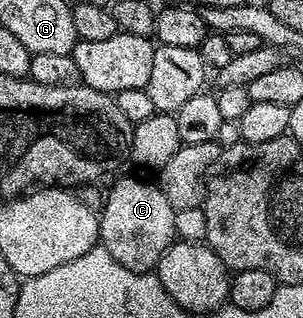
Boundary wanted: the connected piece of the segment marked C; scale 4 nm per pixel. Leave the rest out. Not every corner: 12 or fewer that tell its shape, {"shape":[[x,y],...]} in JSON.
{"shape":[[120,178],[99,211],[122,268],[155,271],[176,211],[155,181]]}

